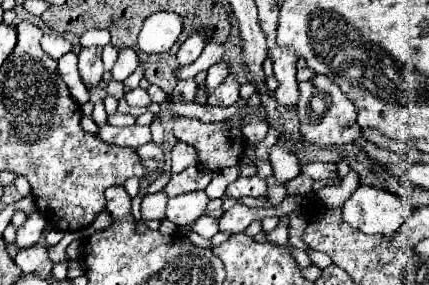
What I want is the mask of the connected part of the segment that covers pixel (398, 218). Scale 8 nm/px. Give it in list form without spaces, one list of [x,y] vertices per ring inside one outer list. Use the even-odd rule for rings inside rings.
[[[360,186],[344,204],[342,216],[364,234],[394,236],[410,212],[412,208],[400,196],[376,186]]]

